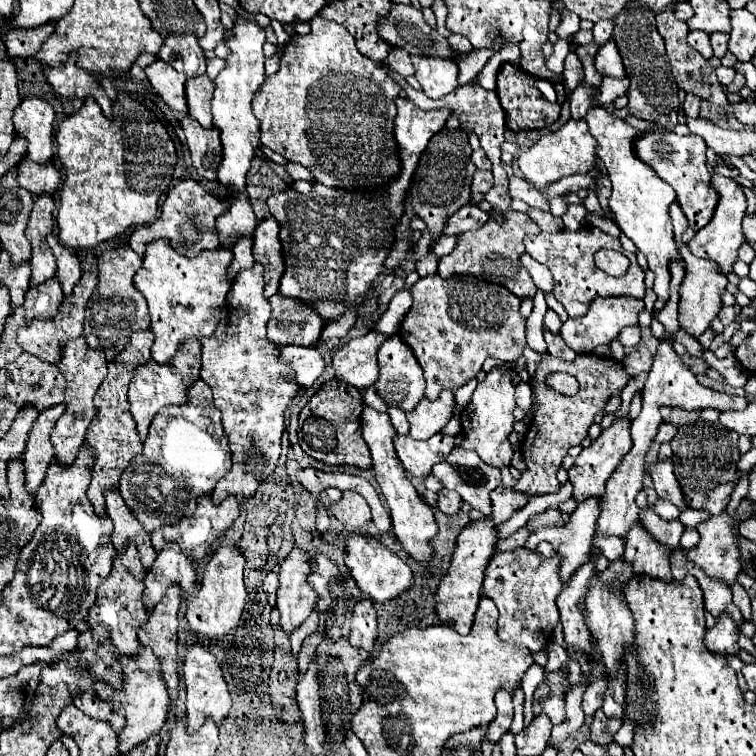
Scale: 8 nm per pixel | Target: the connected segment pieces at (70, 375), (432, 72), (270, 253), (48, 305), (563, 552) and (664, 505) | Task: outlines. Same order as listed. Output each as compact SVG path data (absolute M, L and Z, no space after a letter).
M83 336L67 340L61 350L63 350L61 362L57 366L67 380L67 388L65 388L67 412L57 420L57 424L51 432L51 442L55 448L55 458L61 464L69 464L75 458L75 452L79 450L79 446L85 442L85 434L89 430L89 424L95 418L93 396L95 396L99 384L103 382L103 378L107 376L107 360L105 360L103 350L101 348L89 348L89 344Z
M411 56L415 66L415 78L429 98L443 98L457 88L457 64L445 58Z
M271 216L263 220L253 234L253 256L265 268L265 296L271 298L279 292L279 280L283 276L283 246L279 240L279 222Z
M55 278L47 280L45 284L39 286L39 290L31 288L25 296L25 304L23 304L23 312L27 318L37 318L37 316L53 316L53 312L59 308L63 300L63 292L61 292L61 284Z
M589 498L585 502L581 502L577 506L577 510L571 514L571 520L567 522L565 528L537 528L533 530L528 540L525 543L525 548L529 550L536 550L537 545L541 540L547 540L555 554L561 556L561 566L559 566L559 578L563 580L563 584L569 584L571 576L577 572L577 568L587 562L589 558L589 540L591 540L591 534L595 532L595 524L597 524L597 516L599 516L599 504L601 500L599 498Z
M658 498L654 503L648 505L648 508L656 513L660 510L660 517L665 520L678 520L680 511L678 508L669 501Z

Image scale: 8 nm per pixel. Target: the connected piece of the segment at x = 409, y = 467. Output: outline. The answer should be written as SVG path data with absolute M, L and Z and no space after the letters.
M435 434L429 440L415 440L411 436L397 436L395 450L403 468L411 476L429 476L439 460L445 460L455 448L455 438Z

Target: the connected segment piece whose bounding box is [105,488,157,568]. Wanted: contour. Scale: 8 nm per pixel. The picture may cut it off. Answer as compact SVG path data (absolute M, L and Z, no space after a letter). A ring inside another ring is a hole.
M117 488L107 490L105 504L107 504L107 514L111 516L111 520L115 524L113 544L115 544L117 552L121 552L125 548L125 544L131 540L131 542L135 542L135 546L141 554L143 566L149 568L155 562L155 556L157 556L157 552L151 544L151 534L147 530L143 530L139 520L131 514L131 508L123 502Z

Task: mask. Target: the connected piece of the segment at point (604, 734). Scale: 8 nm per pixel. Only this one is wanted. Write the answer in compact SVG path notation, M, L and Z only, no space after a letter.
M603 710L595 712L593 724L589 728L591 742L595 742L595 744L609 744L613 740L613 736L617 734L617 730L621 728L621 724L623 724L621 718L609 718L609 716L603 714Z

